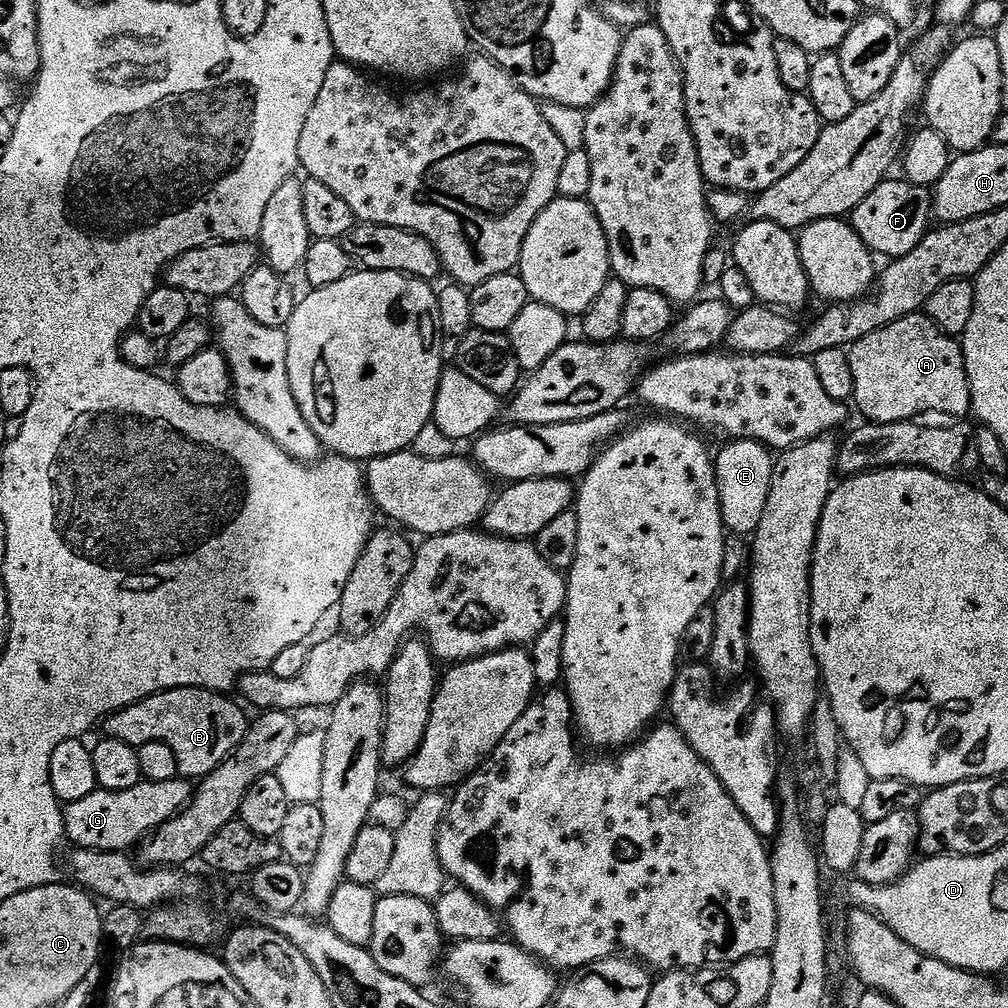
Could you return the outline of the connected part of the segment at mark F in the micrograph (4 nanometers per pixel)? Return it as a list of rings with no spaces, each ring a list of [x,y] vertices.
[[[903,178],[892,179],[883,180],[873,192],[866,198],[862,198],[860,205],[850,214],[852,229],[856,231],[858,238],[862,238],[862,242],[867,246],[869,252],[877,257],[895,258],[910,254],[910,250],[914,250],[914,246],[918,246],[922,242],[922,238],[928,235],[930,231],[928,223],[933,223],[934,220],[932,215],[933,193],[929,189],[915,188]]]

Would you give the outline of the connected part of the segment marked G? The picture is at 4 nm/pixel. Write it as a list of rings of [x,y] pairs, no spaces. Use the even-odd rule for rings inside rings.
[[[177,778],[170,782],[150,784],[142,782],[130,790],[105,792],[97,790],[86,798],[64,808],[64,834],[67,843],[89,852],[123,852],[135,849],[157,828],[179,816],[188,807],[194,788],[187,779]]]

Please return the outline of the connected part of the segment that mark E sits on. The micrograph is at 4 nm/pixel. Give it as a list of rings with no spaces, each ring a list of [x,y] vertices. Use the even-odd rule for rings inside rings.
[[[732,440],[720,453],[715,453],[716,485],[722,510],[722,522],[733,536],[751,537],[766,514],[766,498],[770,498],[770,482],[774,456],[756,440]]]

